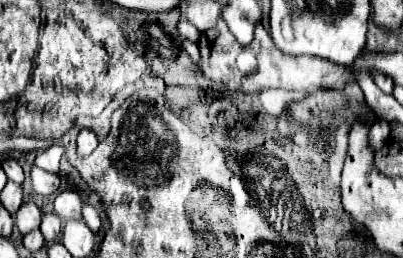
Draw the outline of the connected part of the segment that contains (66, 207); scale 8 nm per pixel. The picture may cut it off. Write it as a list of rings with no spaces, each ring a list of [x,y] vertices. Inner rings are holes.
[[[65,190],[57,194],[55,198],[55,214],[61,216],[63,220],[79,220],[81,218],[81,206],[83,200],[75,190]]]

